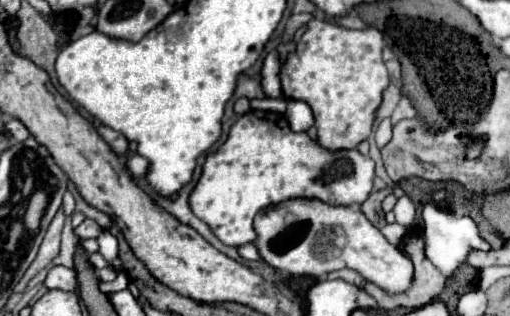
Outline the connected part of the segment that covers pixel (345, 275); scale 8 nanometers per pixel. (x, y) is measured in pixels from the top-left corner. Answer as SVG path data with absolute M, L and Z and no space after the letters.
M339 269L339 271L333 271L333 273L327 275L327 279L343 279L343 281L347 281L347 283L351 283L351 285L357 285L357 287L361 287L361 285L365 283L363 277L361 277L357 271L353 271L353 269Z

